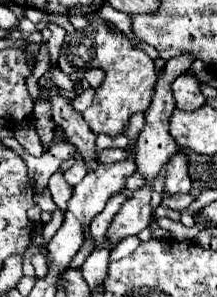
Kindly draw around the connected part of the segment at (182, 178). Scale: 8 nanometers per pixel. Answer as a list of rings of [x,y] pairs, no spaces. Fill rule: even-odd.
[[[175,153],[167,163],[165,193],[177,195],[177,193],[189,193],[189,189],[191,189],[191,179],[187,173],[187,157],[183,153]]]

